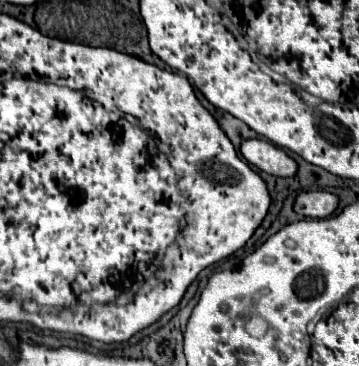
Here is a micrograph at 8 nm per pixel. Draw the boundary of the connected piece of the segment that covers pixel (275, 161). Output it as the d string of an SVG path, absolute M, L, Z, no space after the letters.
M260 138L244 140L240 152L246 162L272 176L294 176L298 170L296 162L282 148L274 146L268 140L260 140Z

